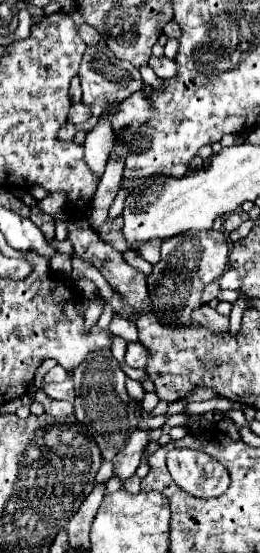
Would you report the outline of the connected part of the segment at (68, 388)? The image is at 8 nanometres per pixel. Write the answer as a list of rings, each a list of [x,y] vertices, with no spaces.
[[[69,373],[69,377],[63,383],[53,383],[53,385],[45,385],[43,391],[51,397],[51,399],[63,399],[63,401],[73,401],[75,399],[75,389],[73,389],[73,377]]]

